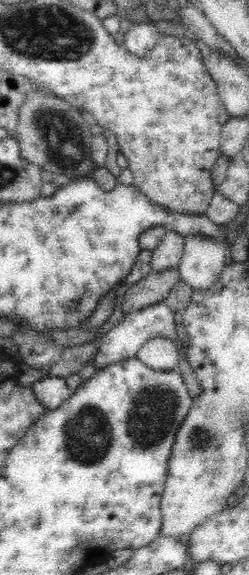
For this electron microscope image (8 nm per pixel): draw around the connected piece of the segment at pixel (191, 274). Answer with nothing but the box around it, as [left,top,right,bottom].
[178,235,227,293]

